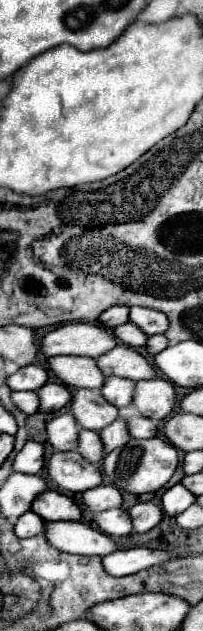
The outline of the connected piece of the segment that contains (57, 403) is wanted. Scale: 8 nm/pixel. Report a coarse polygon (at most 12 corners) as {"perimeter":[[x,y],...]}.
{"perimeter":[[47,383],[37,393],[39,411],[61,411],[71,401],[63,383]]}

